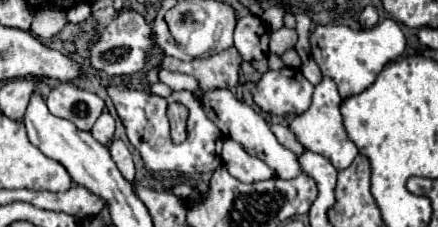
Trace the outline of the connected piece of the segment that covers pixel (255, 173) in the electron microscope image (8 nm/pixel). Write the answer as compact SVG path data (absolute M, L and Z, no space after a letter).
M224 140L222 160L228 172L242 182L258 182L274 178L272 168L268 168L264 160L258 160L258 156L250 156L236 140Z

